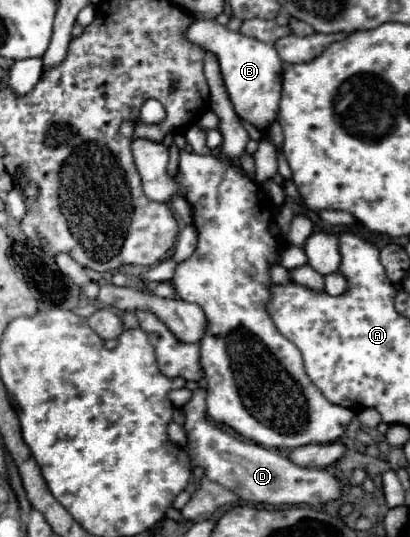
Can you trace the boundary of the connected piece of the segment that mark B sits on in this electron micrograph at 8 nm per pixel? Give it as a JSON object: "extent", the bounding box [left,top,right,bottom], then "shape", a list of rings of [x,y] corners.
{"extent":[187,16,285,132],"shape":[[[195,16],[195,22],[189,26],[187,38],[197,46],[201,46],[203,50],[217,54],[221,64],[221,74],[227,92],[231,96],[231,102],[235,106],[235,112],[239,114],[239,118],[253,124],[257,130],[267,132],[279,112],[281,84],[283,84],[283,70],[285,70],[275,46],[265,44],[257,38],[243,36],[239,32],[231,32],[229,28],[217,24],[215,20],[203,20],[199,16]]]}

